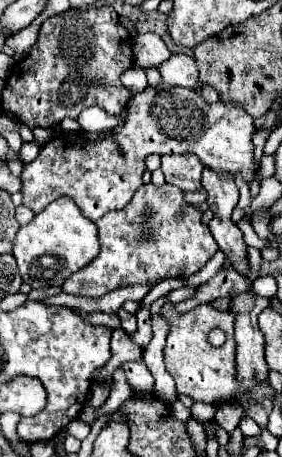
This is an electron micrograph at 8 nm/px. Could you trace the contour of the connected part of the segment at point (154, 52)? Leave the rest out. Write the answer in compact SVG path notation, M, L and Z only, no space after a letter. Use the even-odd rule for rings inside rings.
M141 33L133 41L133 55L135 55L135 65L141 69L149 67L159 67L163 61L171 57L167 45L157 33Z

